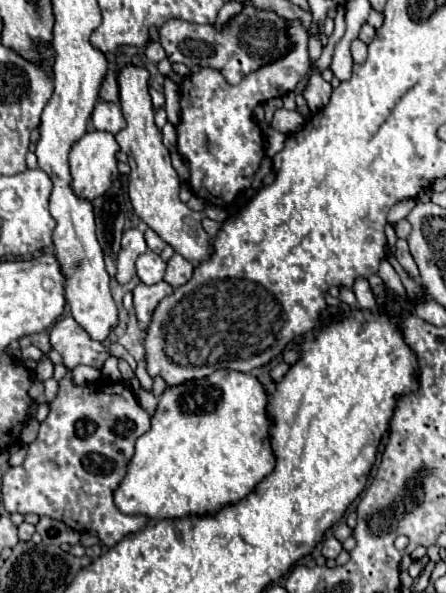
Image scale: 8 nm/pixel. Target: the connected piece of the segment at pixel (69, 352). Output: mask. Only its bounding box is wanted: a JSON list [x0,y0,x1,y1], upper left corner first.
[51,318,111,368]

